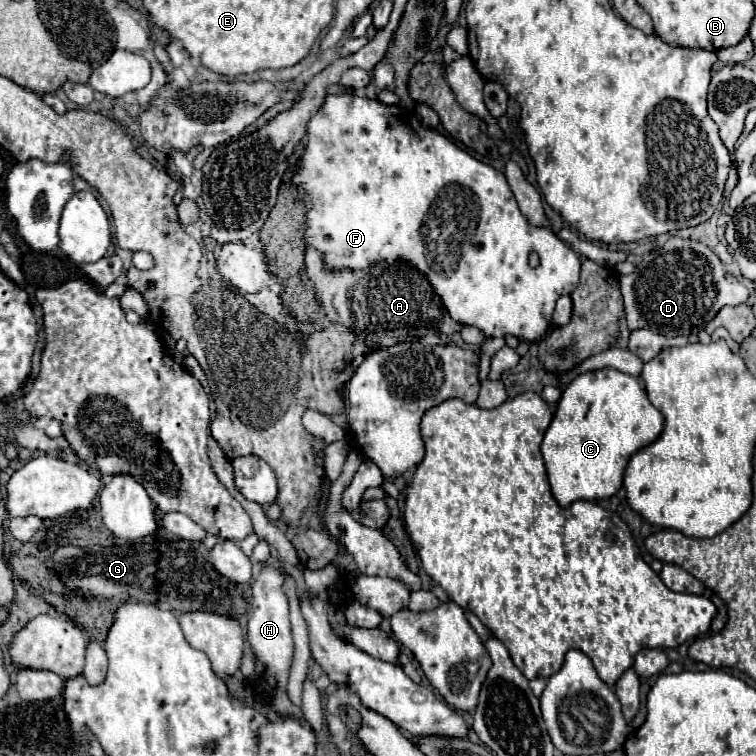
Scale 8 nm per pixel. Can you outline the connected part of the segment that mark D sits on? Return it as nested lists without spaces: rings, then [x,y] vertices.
[[[672,237],[664,247],[646,253],[636,265],[634,273],[622,275],[618,283],[624,297],[628,329],[654,329],[666,337],[688,337],[698,333],[718,313],[720,307],[734,307],[746,303],[750,297],[746,285],[742,285],[734,275],[726,271],[712,249],[698,245],[696,251],[690,239],[680,237]]]

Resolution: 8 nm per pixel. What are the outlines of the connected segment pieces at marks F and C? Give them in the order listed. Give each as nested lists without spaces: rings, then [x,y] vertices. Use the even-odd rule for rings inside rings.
[[[352,93],[328,95],[324,105],[318,109],[318,113],[308,123],[308,145],[306,145],[304,153],[300,155],[300,159],[296,163],[296,171],[290,177],[290,183],[296,189],[304,189],[308,201],[312,203],[310,211],[306,213],[304,235],[316,251],[322,251],[322,257],[324,257],[324,263],[326,263],[328,271],[344,271],[344,269],[360,271],[360,269],[366,269],[372,263],[406,261],[408,265],[418,269],[422,275],[426,275],[432,289],[442,299],[448,315],[454,321],[458,321],[462,325],[478,327],[486,337],[514,335],[514,337],[518,337],[522,341],[530,341],[530,343],[540,341],[550,331],[552,313],[554,313],[554,305],[556,305],[558,297],[562,293],[572,293],[578,285],[578,269],[580,269],[578,255],[572,251],[570,245],[560,241],[552,233],[550,227],[534,227],[526,221],[526,217],[522,217],[522,213],[516,205],[516,199],[514,199],[514,195],[512,195],[512,191],[506,183],[504,173],[496,171],[494,167],[490,167],[490,165],[486,165],[478,159],[474,159],[470,153],[456,147],[456,143],[452,143],[440,131],[424,127],[422,121],[418,119],[416,111],[404,109],[402,105],[384,105],[378,99],[358,97],[358,95],[352,95]],[[530,251],[536,251],[540,255],[540,265],[536,269],[528,265]]]
[[[616,369],[578,375],[556,405],[554,419],[542,441],[542,455],[552,485],[552,495],[562,507],[574,501],[612,497],[624,479],[630,457],[662,433],[662,413],[650,405],[638,377]]]

